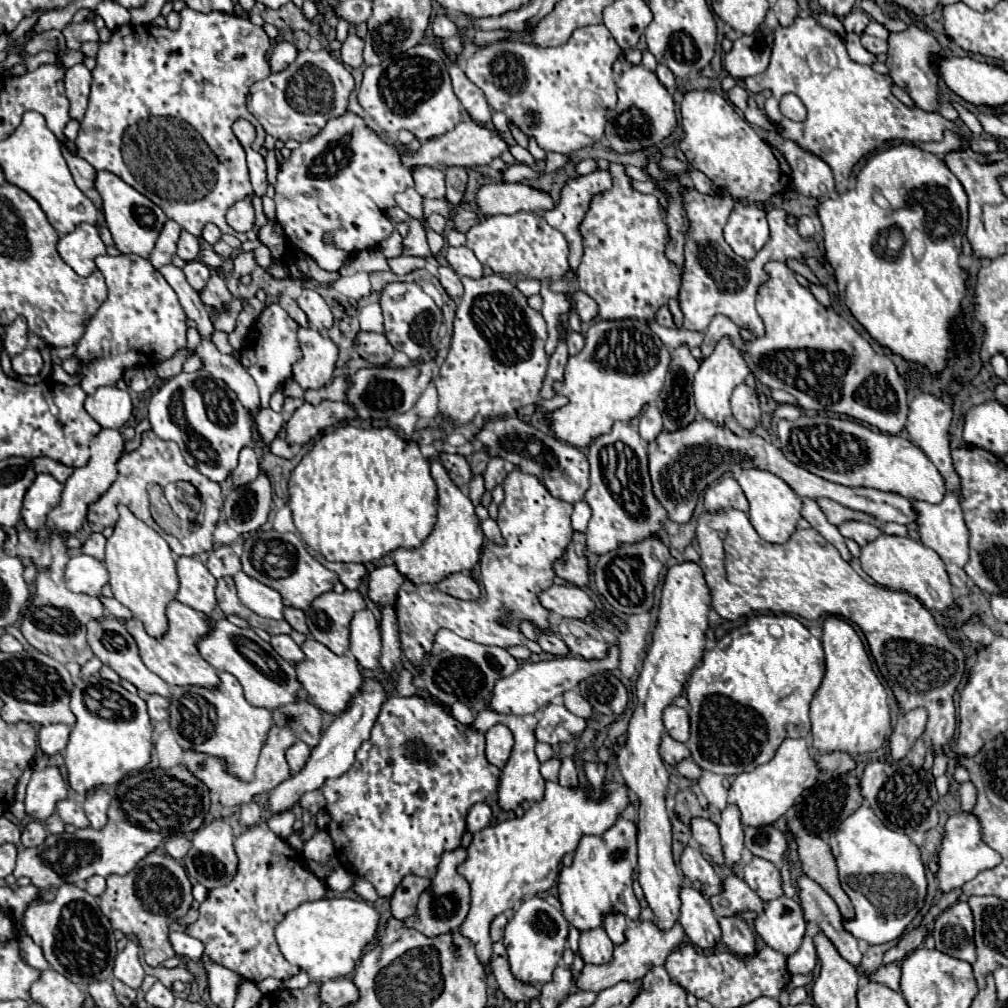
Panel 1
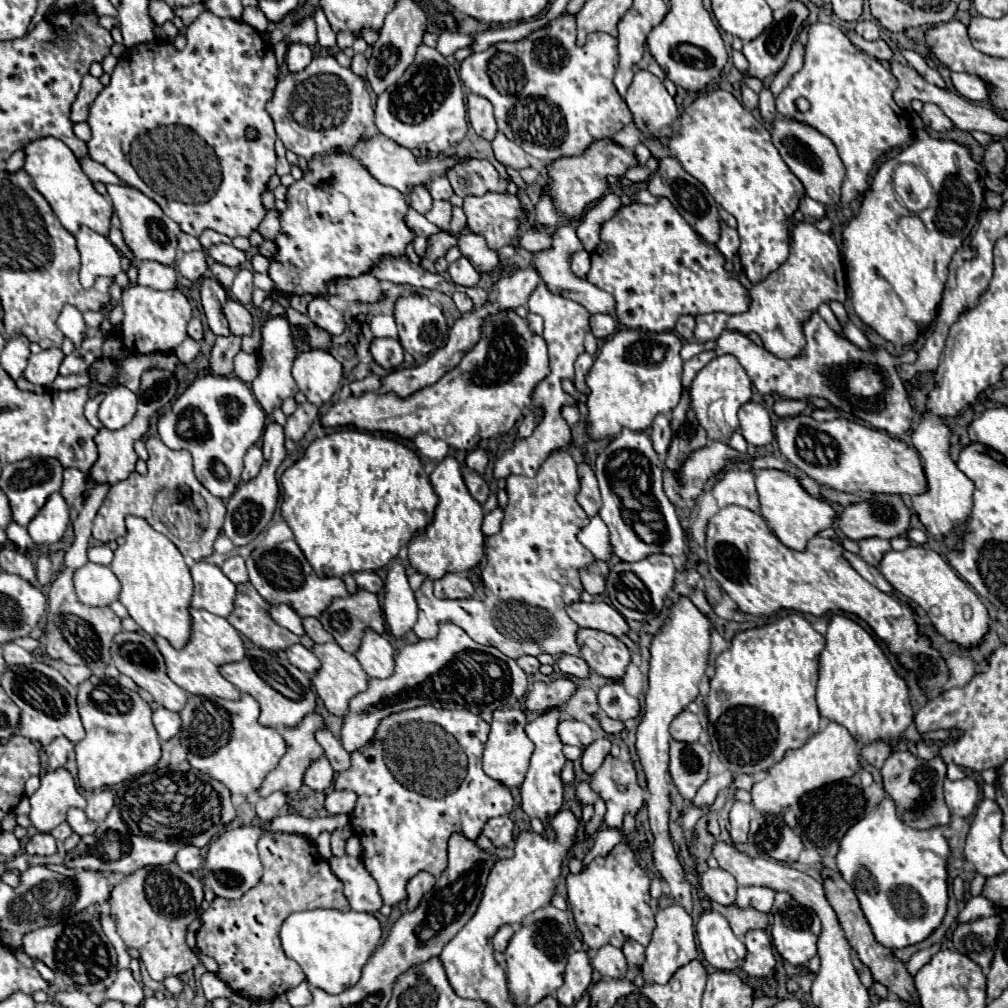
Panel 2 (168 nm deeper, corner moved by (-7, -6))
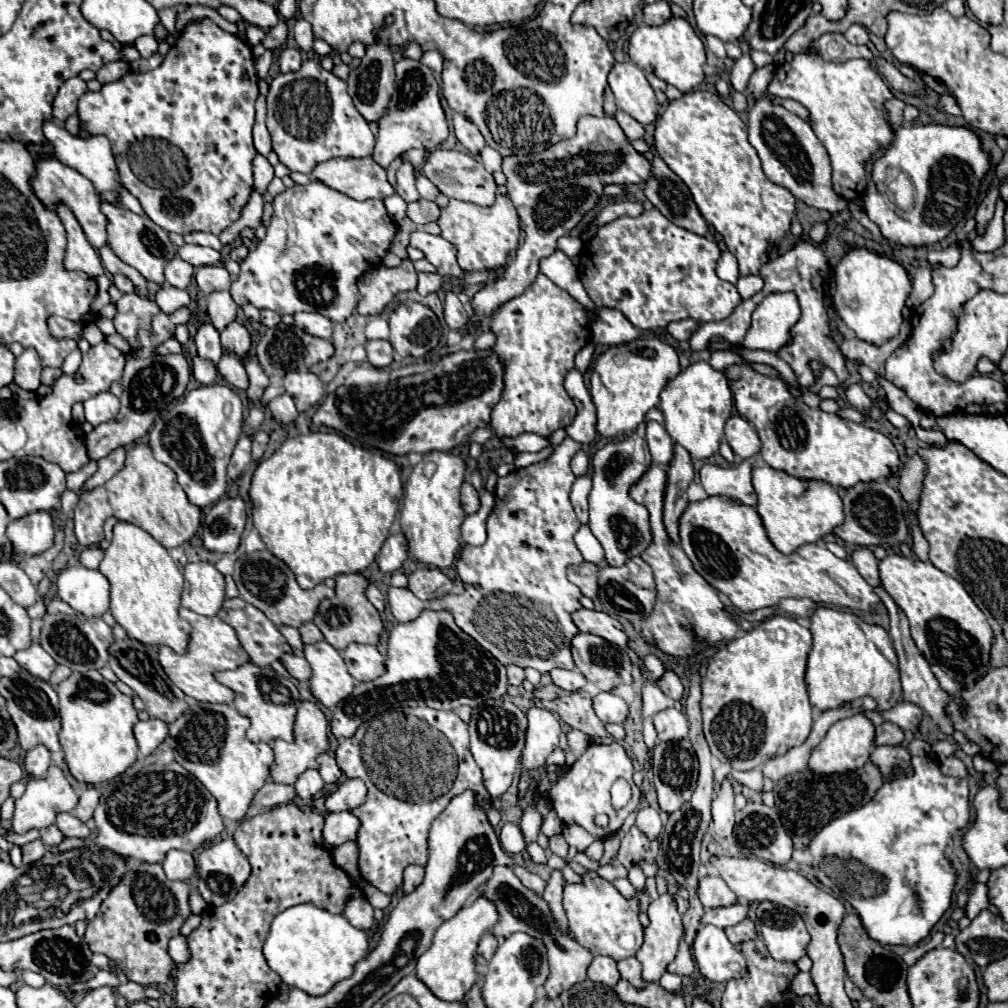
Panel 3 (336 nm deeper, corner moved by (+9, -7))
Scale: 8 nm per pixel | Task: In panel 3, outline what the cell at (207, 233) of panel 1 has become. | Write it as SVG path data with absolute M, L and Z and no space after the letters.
M192 232L184 236L186 244L198 244L198 246L210 246L214 250L222 250L222 242L218 240L218 236L208 234L208 232Z

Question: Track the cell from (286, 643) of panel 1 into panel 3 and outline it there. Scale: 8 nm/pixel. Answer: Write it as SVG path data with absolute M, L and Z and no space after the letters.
M284 654L284 656L280 658L280 662L282 662L284 668L288 670L288 674L290 674L292 678L296 678L298 682L310 680L312 668L310 668L310 664L308 664L304 658L300 658L300 656L296 656L296 654Z

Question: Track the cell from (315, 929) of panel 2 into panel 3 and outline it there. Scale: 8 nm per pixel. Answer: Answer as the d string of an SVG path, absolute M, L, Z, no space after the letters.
M298 904L280 912L270 926L264 942L264 956L270 968L280 974L290 988L300 988L306 994L322 996L336 982L350 978L354 964L368 952L364 930L352 926L344 914L330 914L314 904Z

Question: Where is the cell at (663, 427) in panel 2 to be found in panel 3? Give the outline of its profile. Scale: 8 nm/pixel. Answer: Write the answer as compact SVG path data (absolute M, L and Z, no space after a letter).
M646 422L646 442L656 464L668 464L672 458L672 438L658 422Z

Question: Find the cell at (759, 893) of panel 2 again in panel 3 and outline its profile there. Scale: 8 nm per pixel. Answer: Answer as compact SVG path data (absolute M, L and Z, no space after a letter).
M736 902L728 908L714 908L714 910L706 910L706 914L702 916L702 924L716 924L716 926L732 926L742 922L748 916L750 904L748 902Z

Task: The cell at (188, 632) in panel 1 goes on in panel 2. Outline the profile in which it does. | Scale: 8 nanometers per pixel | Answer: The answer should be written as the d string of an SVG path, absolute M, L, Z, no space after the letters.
M190 609L192 615L192 637L184 649L174 649L170 643L162 641L162 637L154 637L160 653L164 655L168 663L168 677L184 687L192 695L204 695L204 697L222 697L222 699L240 699L240 693L232 683L228 683L220 675L220 667L232 661L242 661L246 655L246 645L240 637L240 633L228 623L228 619L218 617L210 611L198 611Z

